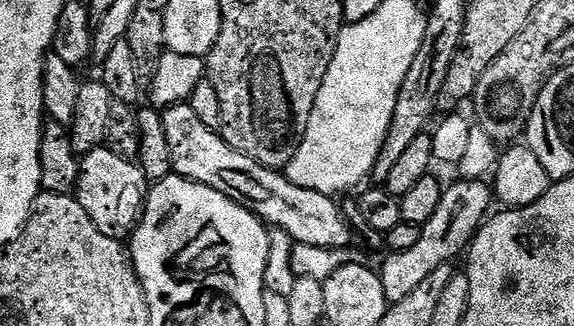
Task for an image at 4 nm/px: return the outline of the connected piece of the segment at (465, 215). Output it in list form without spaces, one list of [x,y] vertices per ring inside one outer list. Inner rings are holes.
[[[457,181],[443,189],[440,205],[436,207],[432,220],[421,226],[422,235],[420,241],[416,243],[416,248],[408,248],[408,252],[390,252],[385,255],[386,263],[380,266],[380,273],[387,303],[393,304],[404,300],[404,296],[408,296],[408,292],[413,292],[422,281],[428,280],[428,276],[432,276],[436,268],[453,263],[455,261],[453,258],[458,253],[461,255],[473,242],[474,235],[491,213],[492,190],[485,181]]]

